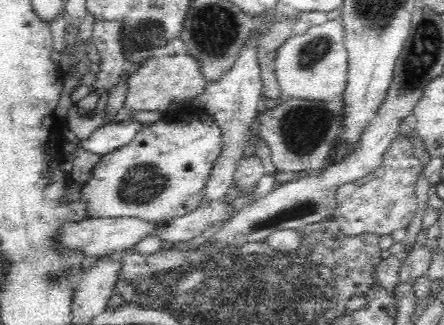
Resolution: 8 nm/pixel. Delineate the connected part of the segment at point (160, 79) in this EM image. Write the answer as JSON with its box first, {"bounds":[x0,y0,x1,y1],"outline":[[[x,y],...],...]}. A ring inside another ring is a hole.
{"bounds":[124,53,208,113],"outline":[[[189,53],[149,58],[137,71],[131,73],[124,107],[132,113],[138,111],[166,113],[171,103],[187,106],[204,92],[208,82],[205,74],[201,72],[201,62]]]}

